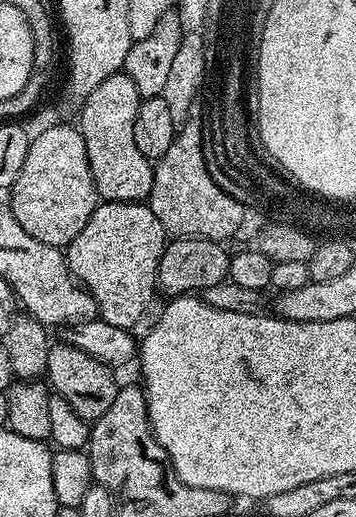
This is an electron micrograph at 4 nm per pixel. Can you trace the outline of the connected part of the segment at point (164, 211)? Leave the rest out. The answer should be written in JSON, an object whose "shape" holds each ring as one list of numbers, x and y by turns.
{"shape":[[190,114,180,124,177,136,171,141,171,149,167,149,167,153,163,153,163,157,156,160,147,205,151,213,159,217,166,232,178,239,229,241,244,225,246,204,240,203,224,191,208,171,200,114]]}

